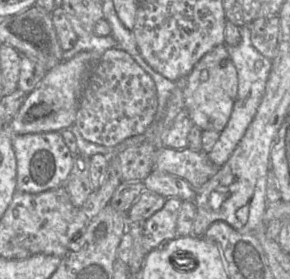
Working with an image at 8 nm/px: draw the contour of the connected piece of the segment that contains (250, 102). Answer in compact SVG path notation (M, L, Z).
M245 23L239 28L241 36L239 44L236 46L227 46L230 58L236 68L238 90L229 121L223 131L220 132L219 139L211 152L207 153L210 161L217 167L221 167L227 162L252 122L264 96L266 83L271 71L271 60L261 55L251 43L249 24Z

